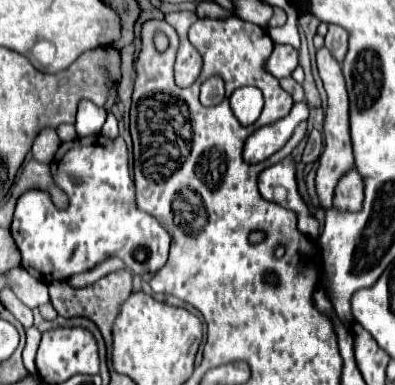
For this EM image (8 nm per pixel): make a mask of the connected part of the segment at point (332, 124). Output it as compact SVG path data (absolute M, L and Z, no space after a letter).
M322 47L316 53L316 63L318 63L318 73L324 81L324 89L328 93L328 111L324 119L324 137L326 137L326 149L320 155L320 165L316 173L316 189L318 197L324 209L332 207L334 199L334 189L342 175L346 175L350 169L354 169L354 153L352 153L352 141L350 141L350 101L348 101L348 91L346 91L346 81L340 69L340 63L332 57L332 53Z

